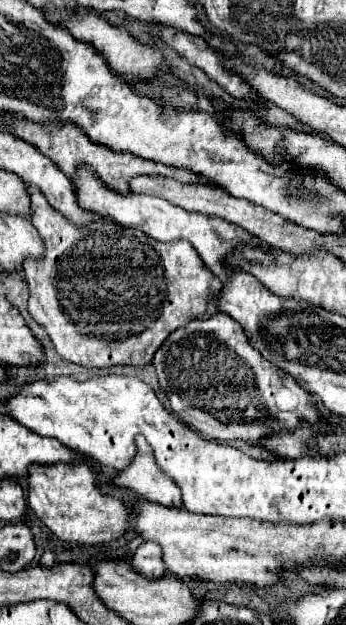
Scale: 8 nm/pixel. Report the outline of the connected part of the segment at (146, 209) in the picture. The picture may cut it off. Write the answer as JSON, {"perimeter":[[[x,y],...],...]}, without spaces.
{"perimeter":[[[81,168],[77,172],[77,178],[73,182],[73,188],[77,192],[79,198],[79,206],[91,212],[101,214],[103,218],[111,218],[113,222],[121,224],[121,226],[131,226],[137,230],[143,230],[145,234],[149,234],[151,238],[159,240],[159,242],[175,242],[175,240],[189,240],[193,244],[193,248],[197,250],[197,254],[203,258],[205,266],[223,282],[227,284],[233,274],[237,272],[235,268],[225,264],[225,258],[231,254],[231,250],[235,248],[235,244],[247,242],[247,238],[251,238],[251,234],[247,234],[243,228],[223,220],[223,218],[213,218],[207,214],[197,214],[197,212],[189,212],[183,210],[163,198],[157,196],[149,196],[149,194],[131,194],[131,196],[121,196],[113,190],[109,190],[107,186],[103,186],[99,182],[99,178],[95,178],[95,174],[91,172],[91,168]]]}

